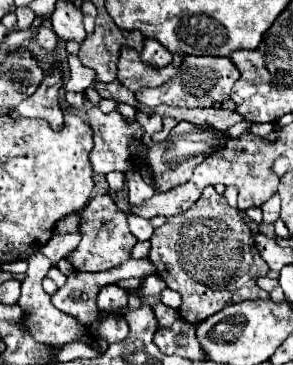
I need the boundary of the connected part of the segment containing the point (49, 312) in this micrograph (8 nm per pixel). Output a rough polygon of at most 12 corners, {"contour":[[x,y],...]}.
{"contour":[[28,258],[18,304],[38,342],[92,342],[88,330],[56,310],[42,288],[52,262]]}

